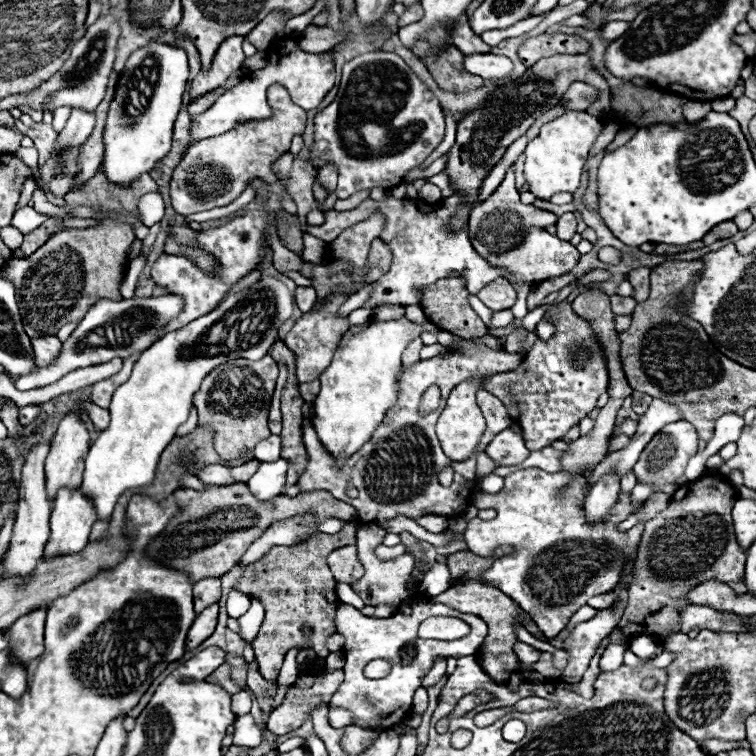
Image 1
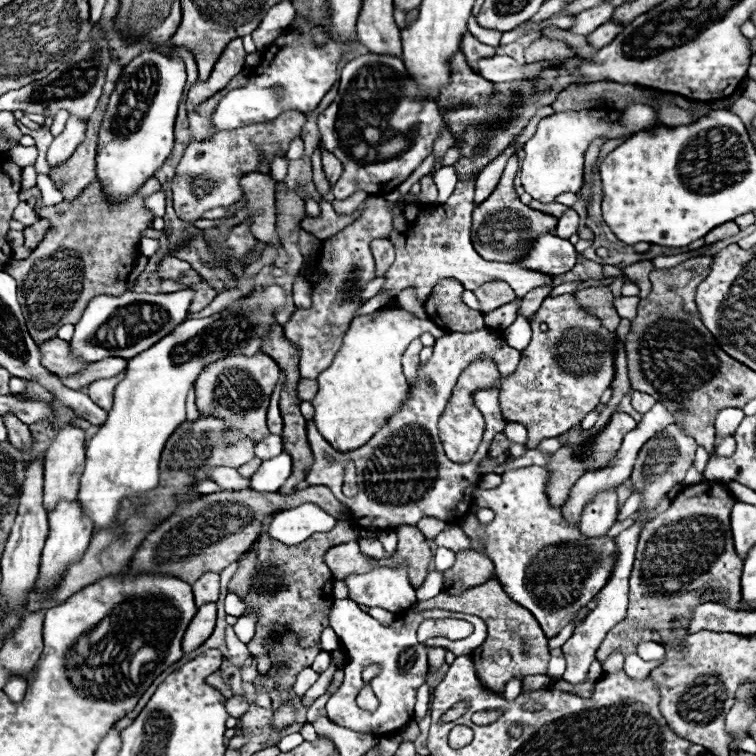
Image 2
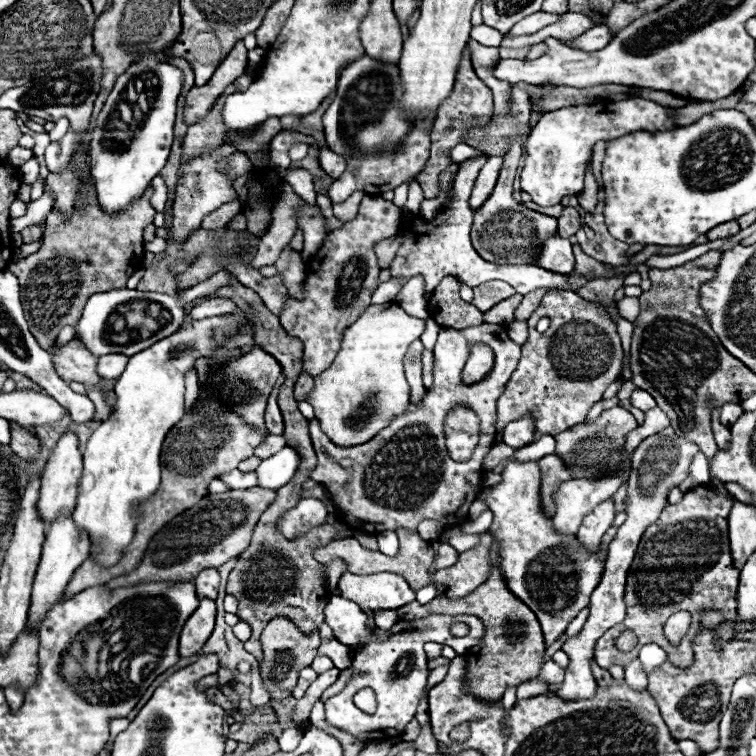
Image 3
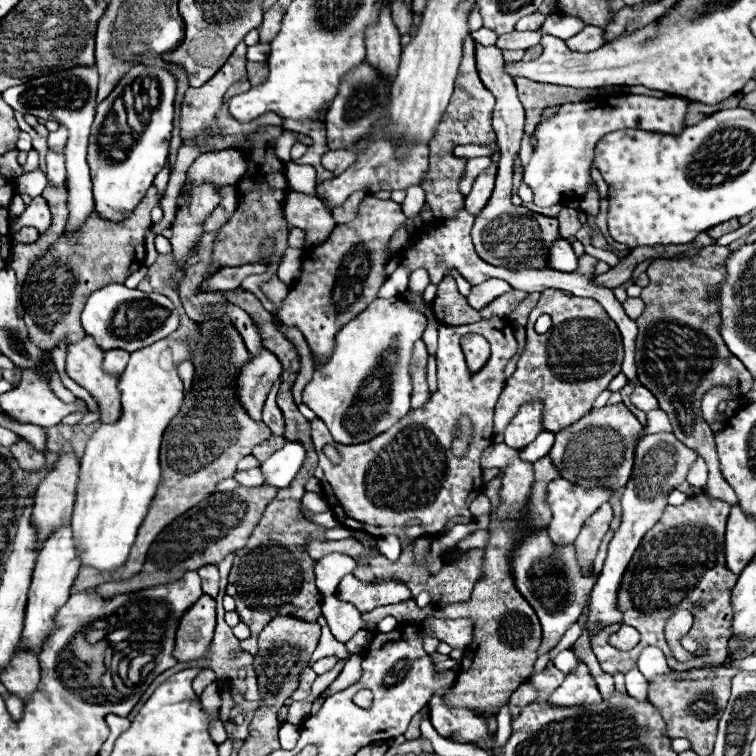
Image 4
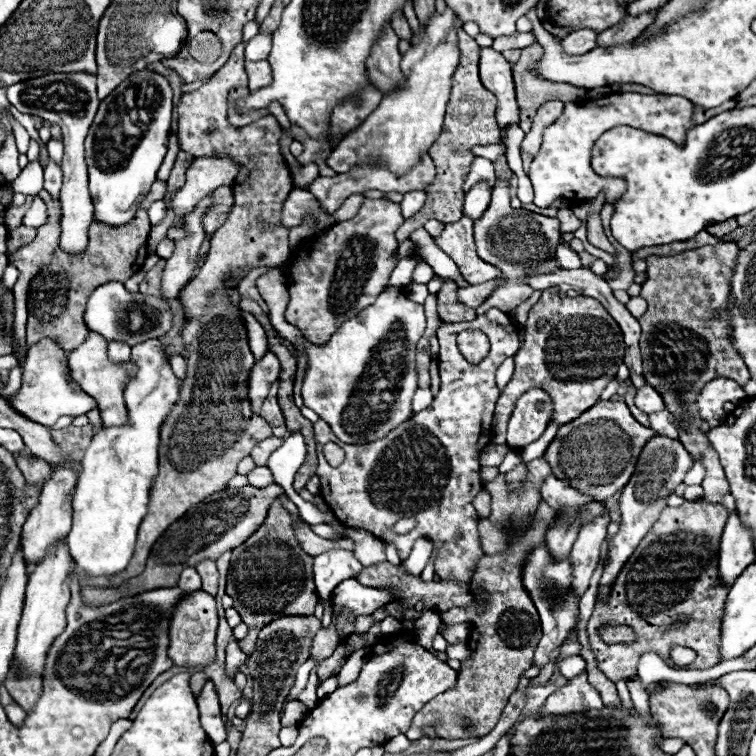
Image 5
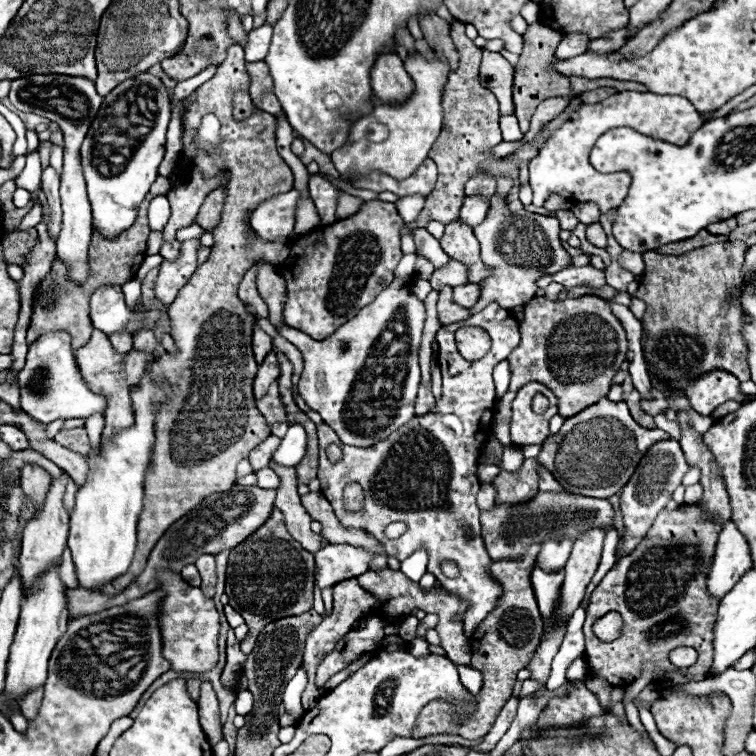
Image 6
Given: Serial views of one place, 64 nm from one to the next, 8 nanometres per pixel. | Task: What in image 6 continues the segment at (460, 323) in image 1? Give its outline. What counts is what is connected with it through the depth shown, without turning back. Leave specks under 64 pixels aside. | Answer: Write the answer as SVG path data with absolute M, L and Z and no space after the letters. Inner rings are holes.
M444 286L440 290L440 300L438 300L438 318L442 324L452 324L452 322L460 322L470 318L470 310L456 304L452 300L452 288Z

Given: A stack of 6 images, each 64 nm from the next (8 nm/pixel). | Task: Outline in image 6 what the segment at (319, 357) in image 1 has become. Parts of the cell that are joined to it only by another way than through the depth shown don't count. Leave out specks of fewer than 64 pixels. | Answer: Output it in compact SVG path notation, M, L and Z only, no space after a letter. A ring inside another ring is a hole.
M370 200L364 202L356 216L348 220L338 220L332 226L322 226L294 240L288 260L278 264L278 274L286 280L288 302L284 306L284 320L288 326L308 334L314 340L326 340L336 328L340 328L348 318L356 316L366 304L370 304L378 292L382 292L394 280L394 268L398 266L400 252L400 228L404 220L400 218L396 204Z

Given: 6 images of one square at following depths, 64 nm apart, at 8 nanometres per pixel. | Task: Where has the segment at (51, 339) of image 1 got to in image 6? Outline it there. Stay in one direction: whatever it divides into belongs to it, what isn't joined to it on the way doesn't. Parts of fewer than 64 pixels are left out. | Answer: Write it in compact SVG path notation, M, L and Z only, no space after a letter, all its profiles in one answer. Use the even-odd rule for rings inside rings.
M100 330L92 332L92 338L88 344L76 350L76 364L80 368L82 378L86 380L88 388L100 396L106 398L106 426L102 438L112 438L114 430L120 428L130 428L134 424L134 412L132 412L132 400L130 400L130 390L140 382L140 376L144 374L146 368L146 356L142 352L128 352L128 354L116 354L110 346L110 340Z

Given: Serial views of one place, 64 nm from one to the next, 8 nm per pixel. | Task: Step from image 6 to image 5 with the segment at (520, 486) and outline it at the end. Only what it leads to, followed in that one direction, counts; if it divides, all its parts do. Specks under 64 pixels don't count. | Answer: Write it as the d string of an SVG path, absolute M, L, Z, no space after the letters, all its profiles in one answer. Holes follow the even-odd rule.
M544 458L528 462L528 478L524 482L524 488L518 494L508 492L504 474L498 474L492 482L484 484L484 488L492 496L492 514L490 520L498 524L504 530L516 532L512 538L508 538L508 546L504 552L496 556L486 556L478 562L478 568L474 572L474 592L486 592L486 604L484 608L476 608L476 602L464 606L464 608L450 608L446 612L440 612L442 622L472 622L472 632L468 638L468 648L472 652L470 660L462 662L462 668L458 672L458 682L452 690L436 696L430 700L412 720L412 726L408 728L406 736L408 740L422 738L422 726L430 724L436 728L436 734L446 740L458 740L458 738L480 738L494 730L504 706L508 704L510 694L516 690L520 676L534 664L534 650L540 642L542 628L538 620L538 612L528 596L528 592L522 586L522 560L528 556L532 548L544 540L546 534L546 522L532 522L534 514L542 502L540 488L544 480L552 476L552 470ZM468 718L474 722L474 728L466 730L462 728L460 720Z

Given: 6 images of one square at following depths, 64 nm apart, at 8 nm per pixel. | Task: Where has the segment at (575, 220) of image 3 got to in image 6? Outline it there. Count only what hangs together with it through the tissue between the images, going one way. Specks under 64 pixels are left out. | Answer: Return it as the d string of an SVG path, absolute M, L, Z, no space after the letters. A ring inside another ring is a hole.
M558 210L556 218L560 220L562 230L574 230L578 226L578 218L570 210Z

